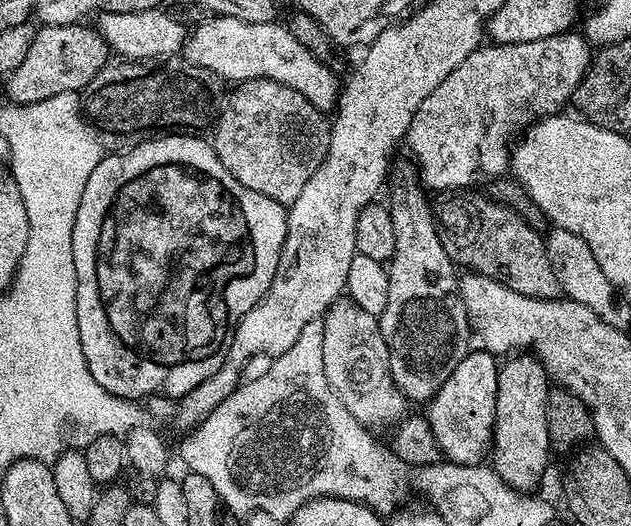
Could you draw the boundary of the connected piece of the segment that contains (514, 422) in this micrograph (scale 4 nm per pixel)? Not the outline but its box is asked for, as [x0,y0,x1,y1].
[491,351,551,494]

